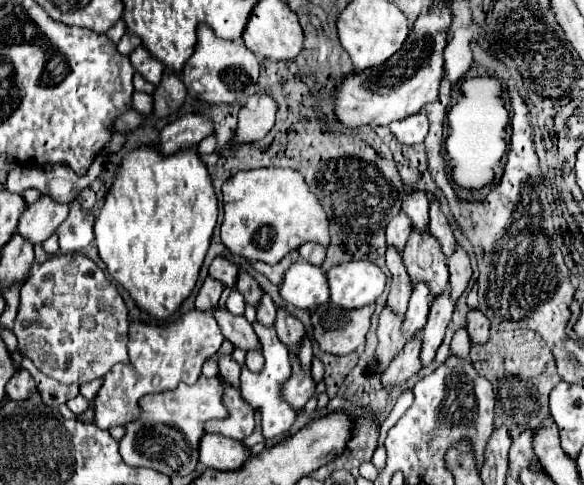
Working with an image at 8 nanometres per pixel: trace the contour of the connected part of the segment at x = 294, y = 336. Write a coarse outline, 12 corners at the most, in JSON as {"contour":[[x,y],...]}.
{"contour":[[277,307],[275,329],[287,347],[301,347],[303,323]]}

